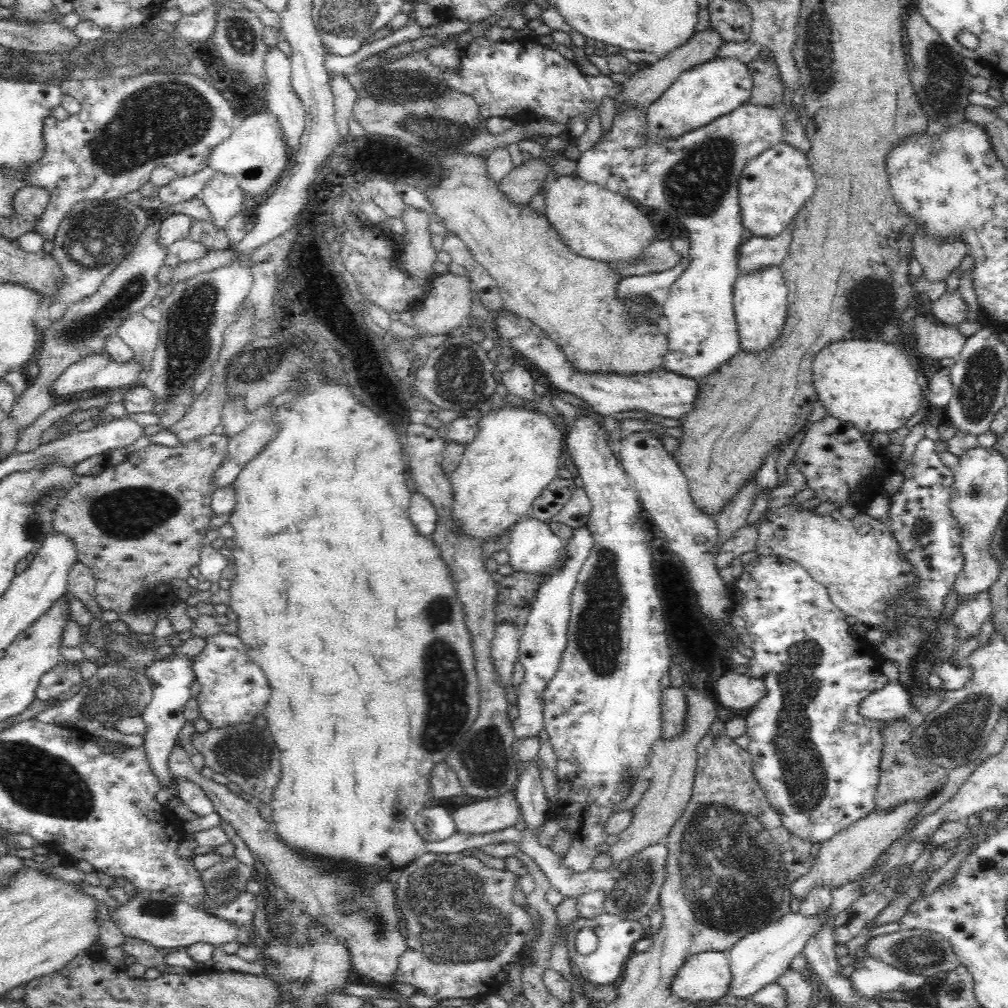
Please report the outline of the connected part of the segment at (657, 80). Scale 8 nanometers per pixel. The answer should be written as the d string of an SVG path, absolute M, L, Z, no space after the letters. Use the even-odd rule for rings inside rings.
M706 27L704 30L696 33L686 44L679 46L676 50L670 51L666 56L660 57L647 69L635 72L624 82L622 94L618 95L618 101L626 103L626 105L630 103L631 106L639 106L639 108L651 105L662 94L665 94L670 85L674 84L674 81L682 73L686 72L688 68L692 68L692 66L702 64L702 62L714 58L715 54L719 52L721 46L724 44L726 44L726 40L721 37L721 34L715 28Z

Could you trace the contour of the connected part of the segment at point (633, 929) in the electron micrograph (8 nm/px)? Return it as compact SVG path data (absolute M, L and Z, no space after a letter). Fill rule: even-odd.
M600 914L598 917L586 919L582 916L572 923L570 932L567 932L567 950L569 957L576 962L576 966L580 968L581 980L592 985L617 985L621 980L622 969L621 966L625 964L626 960L634 952L633 946L636 941L644 937L644 930L638 921L626 921L615 915ZM588 928L594 931L594 935L598 937L598 946L594 952L590 954L580 954L576 948L576 934L580 930Z

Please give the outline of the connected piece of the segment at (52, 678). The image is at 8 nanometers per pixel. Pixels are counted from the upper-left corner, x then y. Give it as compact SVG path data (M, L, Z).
M63 660L42 675L36 691L36 698L41 701L57 699L59 694L70 692L72 686L75 684L80 686L84 681L78 663Z

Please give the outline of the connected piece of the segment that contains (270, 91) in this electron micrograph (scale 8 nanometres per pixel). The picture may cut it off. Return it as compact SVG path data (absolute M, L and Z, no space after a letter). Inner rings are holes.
M278 47L267 51L265 56L265 73L269 78L266 87L268 98L265 100L265 107L268 108L268 111L272 114L275 114L281 122L285 130L285 140L288 151L292 154L292 150L296 150L297 152L301 145L301 138L305 129L305 111L291 85L290 60Z

